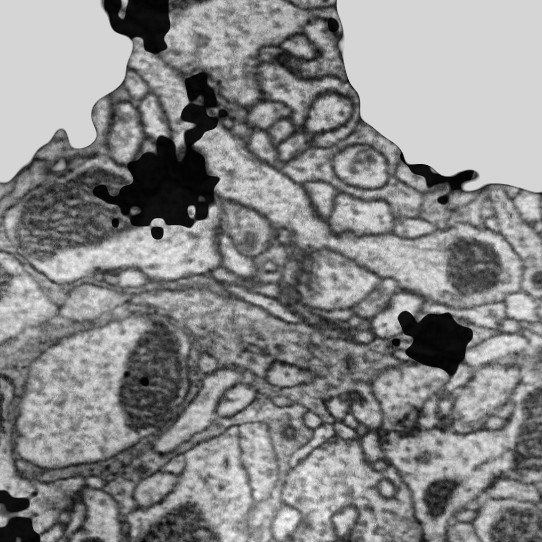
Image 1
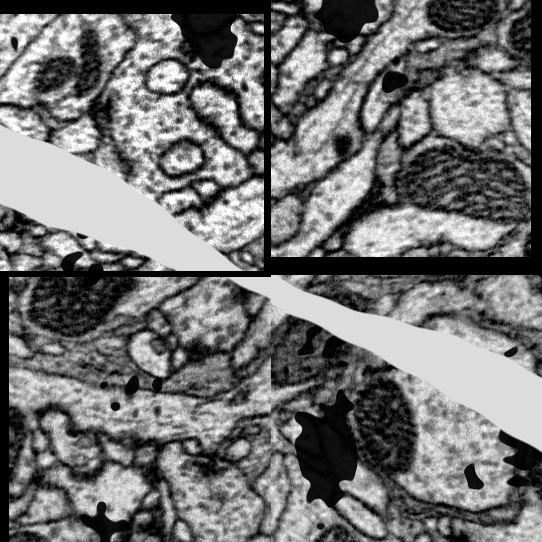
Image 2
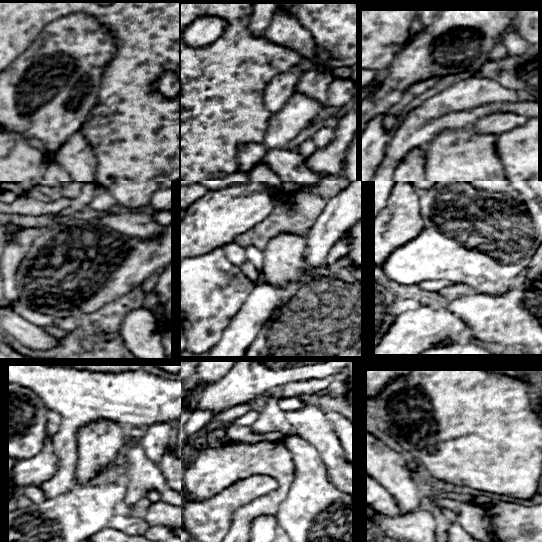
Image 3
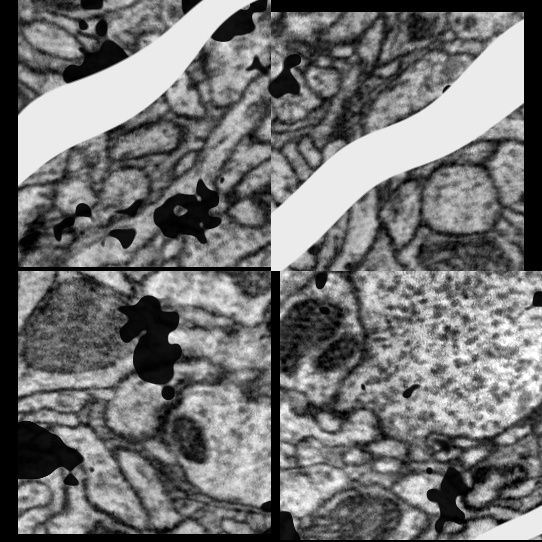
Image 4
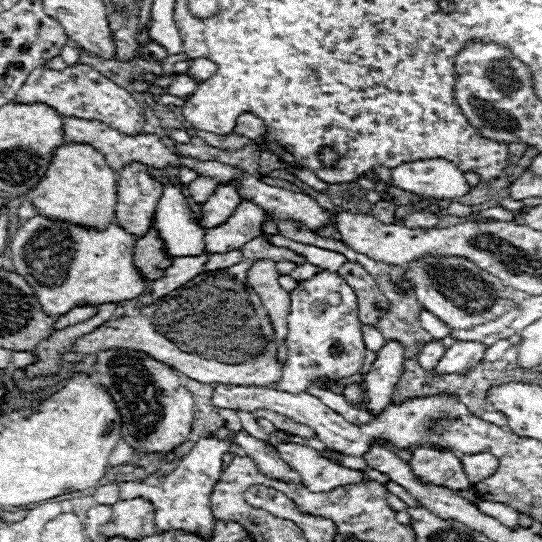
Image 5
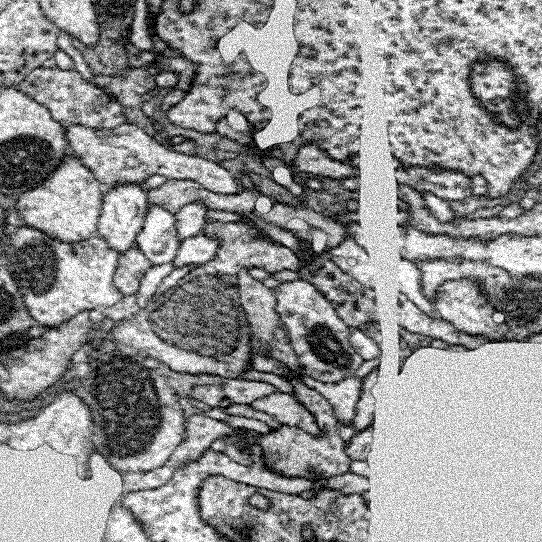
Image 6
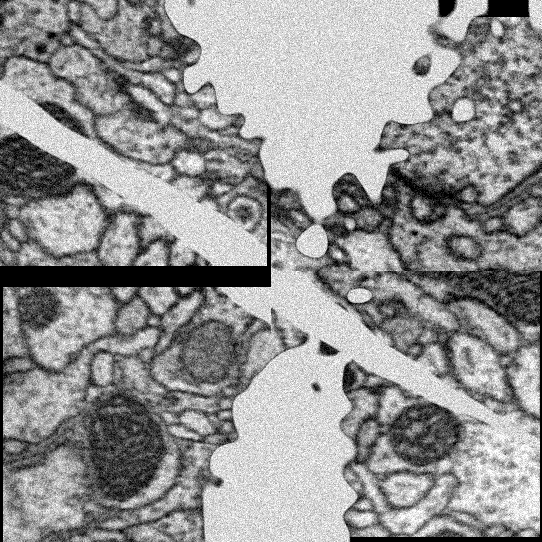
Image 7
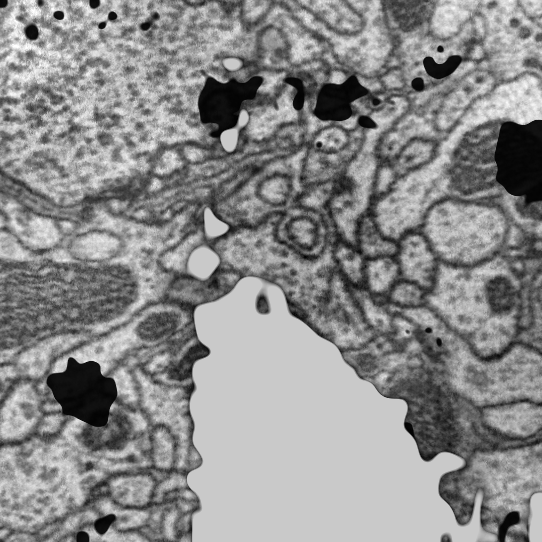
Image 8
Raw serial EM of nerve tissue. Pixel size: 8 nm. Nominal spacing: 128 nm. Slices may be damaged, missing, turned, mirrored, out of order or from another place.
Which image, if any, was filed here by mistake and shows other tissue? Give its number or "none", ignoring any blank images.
none

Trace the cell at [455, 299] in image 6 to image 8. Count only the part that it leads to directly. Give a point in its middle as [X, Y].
[34, 361]

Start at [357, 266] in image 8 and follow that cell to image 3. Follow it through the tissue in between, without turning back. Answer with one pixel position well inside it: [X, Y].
[288, 166]

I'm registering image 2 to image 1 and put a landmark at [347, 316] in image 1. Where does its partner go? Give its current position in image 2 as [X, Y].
[193, 340]

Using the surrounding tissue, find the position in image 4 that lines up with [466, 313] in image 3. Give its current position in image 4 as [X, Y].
[218, 339]

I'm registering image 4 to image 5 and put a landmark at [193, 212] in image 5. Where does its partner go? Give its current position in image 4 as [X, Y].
[343, 244]

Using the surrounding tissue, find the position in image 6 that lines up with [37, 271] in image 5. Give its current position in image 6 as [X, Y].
[27, 271]

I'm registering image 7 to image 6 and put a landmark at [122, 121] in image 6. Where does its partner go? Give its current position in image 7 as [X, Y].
[140, 100]

